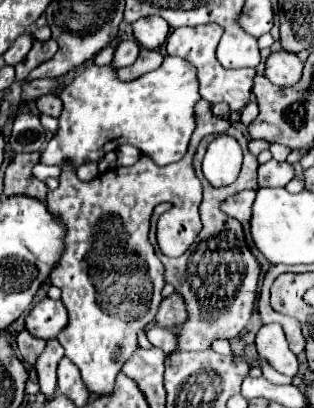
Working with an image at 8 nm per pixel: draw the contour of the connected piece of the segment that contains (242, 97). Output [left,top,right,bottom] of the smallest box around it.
[166,23,256,111]

